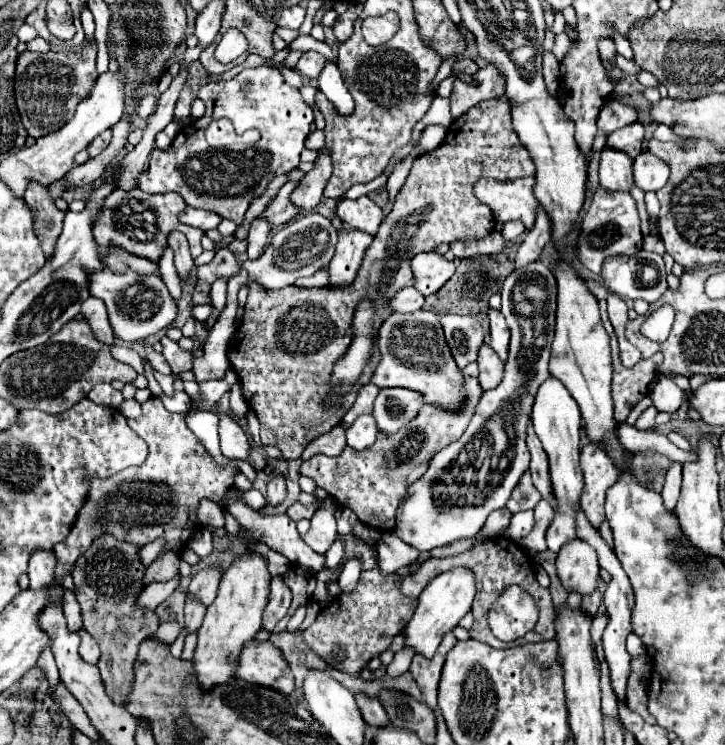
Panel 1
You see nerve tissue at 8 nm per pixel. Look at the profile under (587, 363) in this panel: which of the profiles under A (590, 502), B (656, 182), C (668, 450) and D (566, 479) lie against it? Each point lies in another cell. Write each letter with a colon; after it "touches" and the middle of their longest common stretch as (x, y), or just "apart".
A: touches (608, 453)
B: apart
C: touches (618, 440)
D: touches (570, 396)

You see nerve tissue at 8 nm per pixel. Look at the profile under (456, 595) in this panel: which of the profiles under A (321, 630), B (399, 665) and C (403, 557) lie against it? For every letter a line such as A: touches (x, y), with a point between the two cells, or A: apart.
A: touches (412, 615)
B: touches (409, 649)
C: apart

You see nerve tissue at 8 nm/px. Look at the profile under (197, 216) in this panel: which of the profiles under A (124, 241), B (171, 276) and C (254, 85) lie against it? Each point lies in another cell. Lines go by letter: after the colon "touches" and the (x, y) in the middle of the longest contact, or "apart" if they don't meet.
A: touches (187, 224)
B: apart
C: touches (205, 209)

